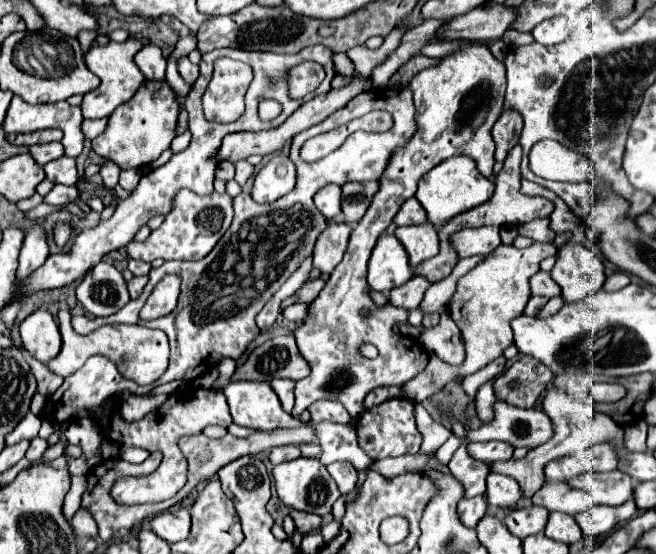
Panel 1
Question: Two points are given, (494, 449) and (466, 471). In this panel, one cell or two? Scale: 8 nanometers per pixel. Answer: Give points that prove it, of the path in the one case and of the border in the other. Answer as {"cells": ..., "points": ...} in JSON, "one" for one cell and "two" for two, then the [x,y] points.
{"cells":"two","points":[[467,444],[467,452],[470,453],[470,455],[474,457],[475,460],[490,463]]}

